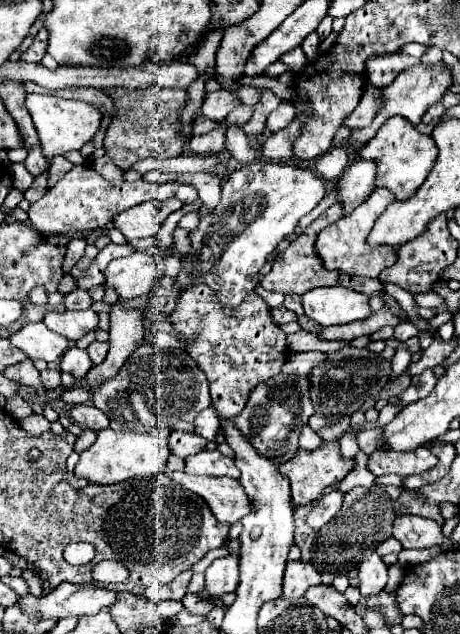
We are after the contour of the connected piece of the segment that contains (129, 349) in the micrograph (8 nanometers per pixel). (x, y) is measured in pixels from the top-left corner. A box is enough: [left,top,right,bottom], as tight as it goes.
[75,298,145,390]

